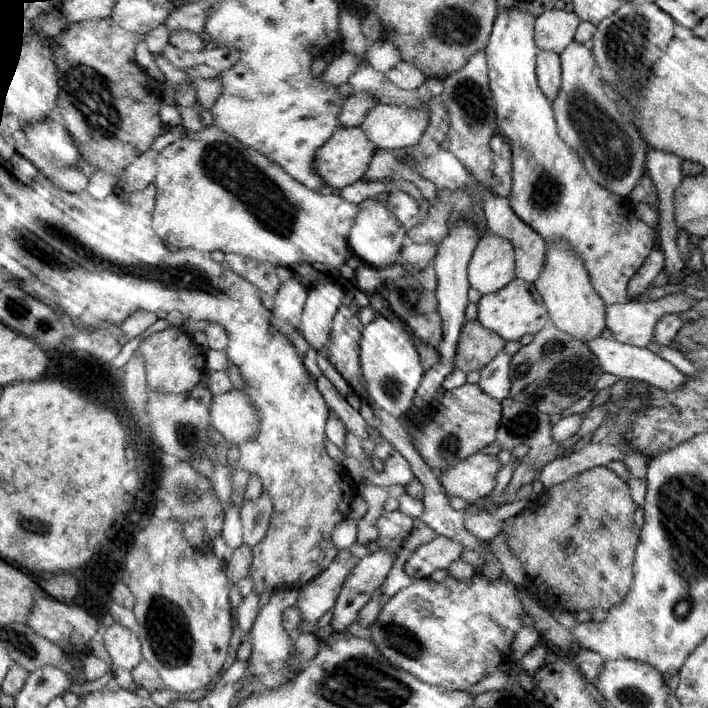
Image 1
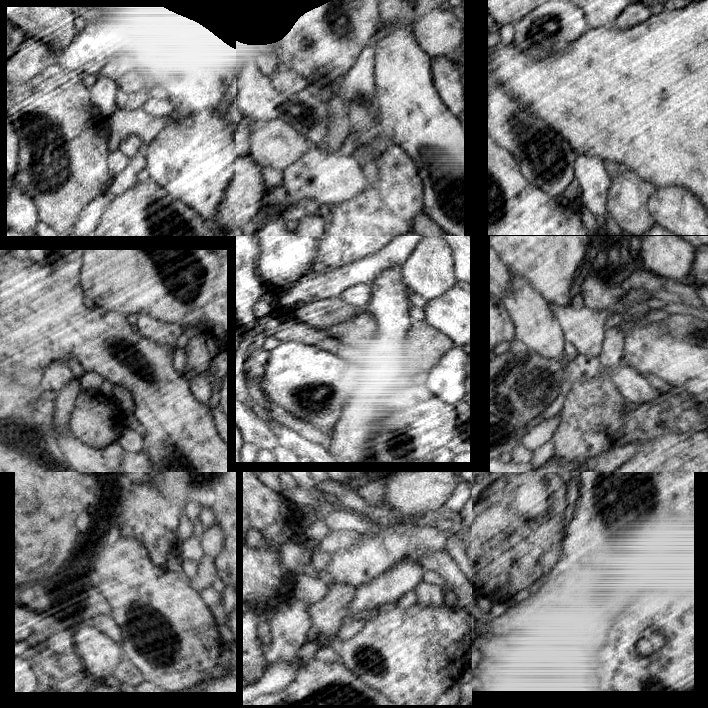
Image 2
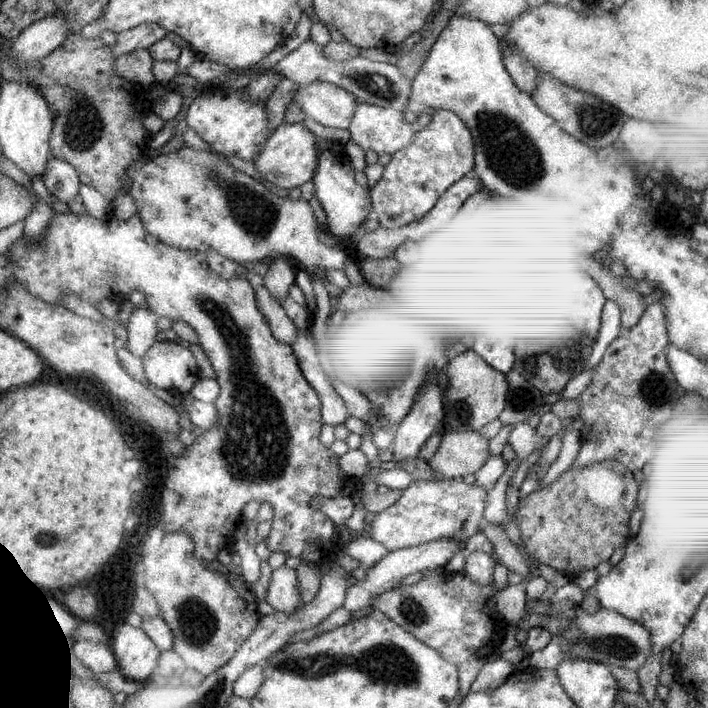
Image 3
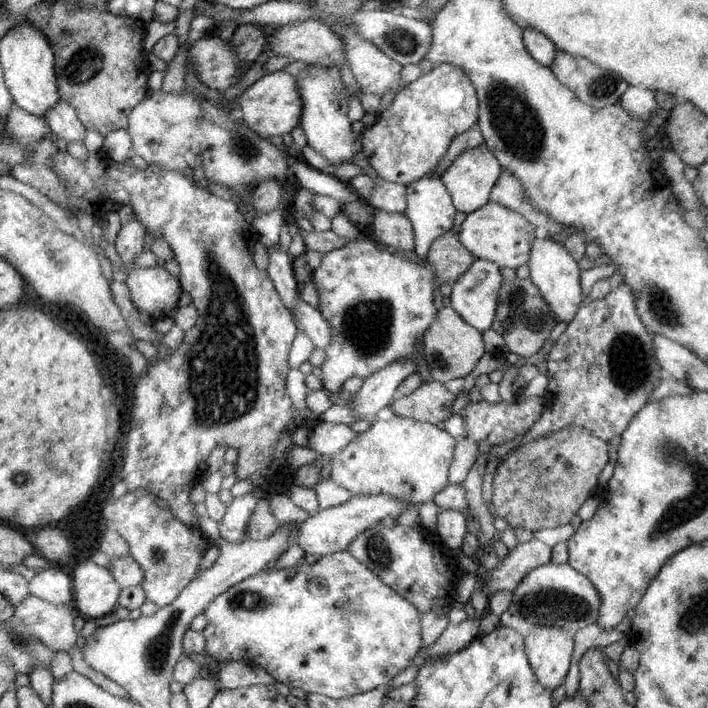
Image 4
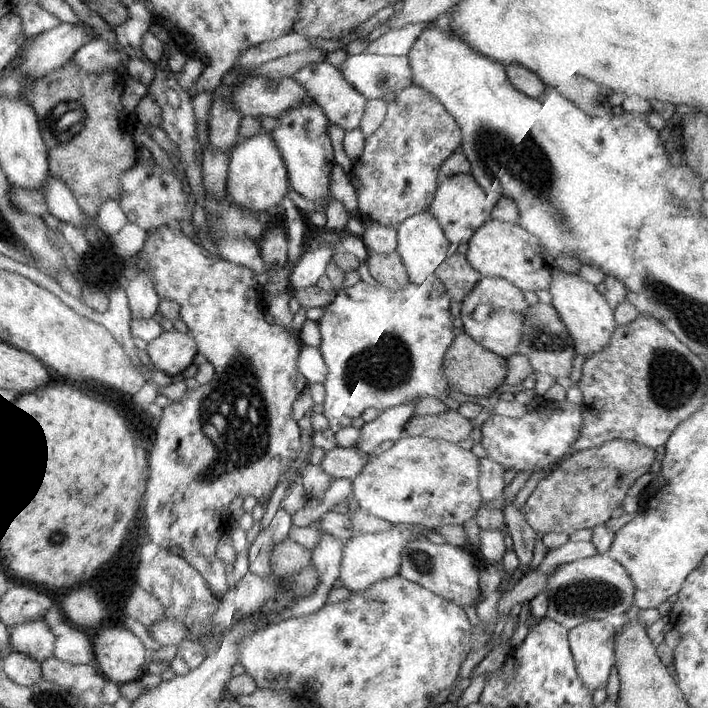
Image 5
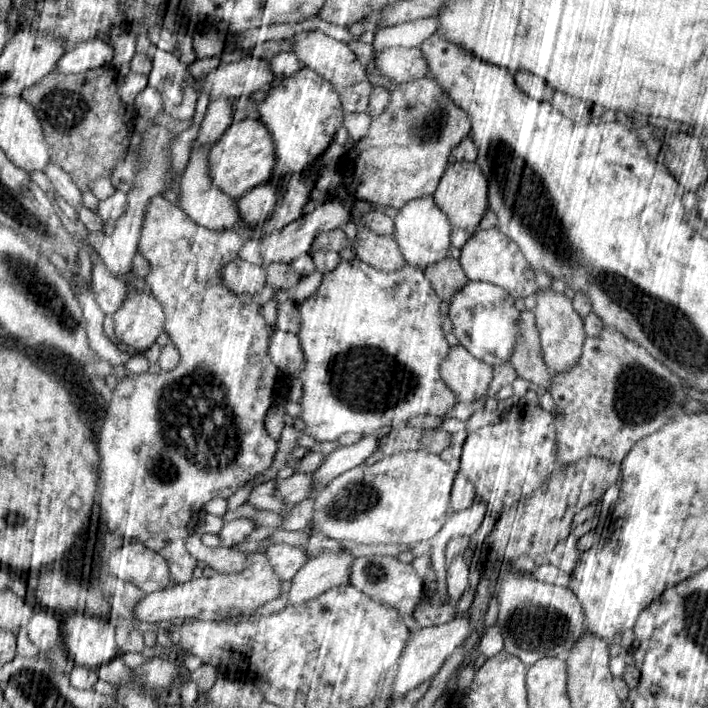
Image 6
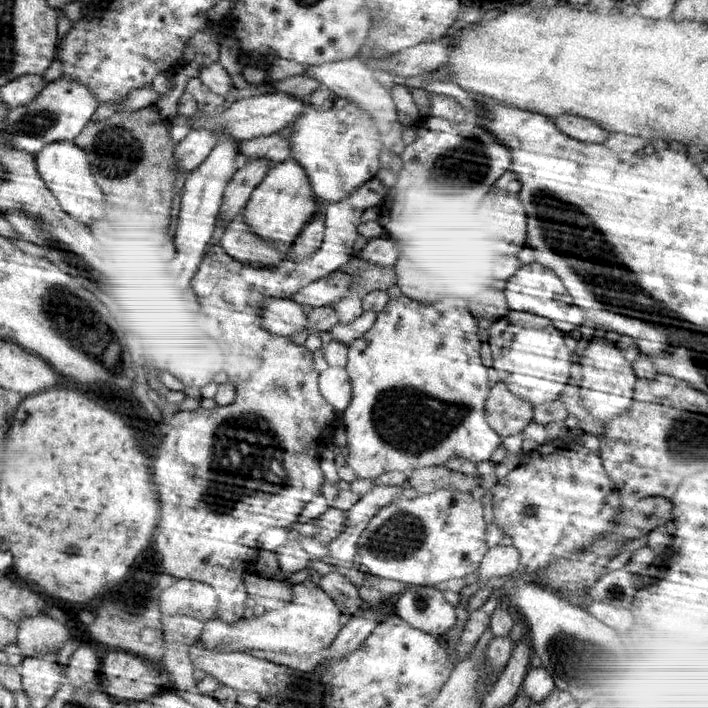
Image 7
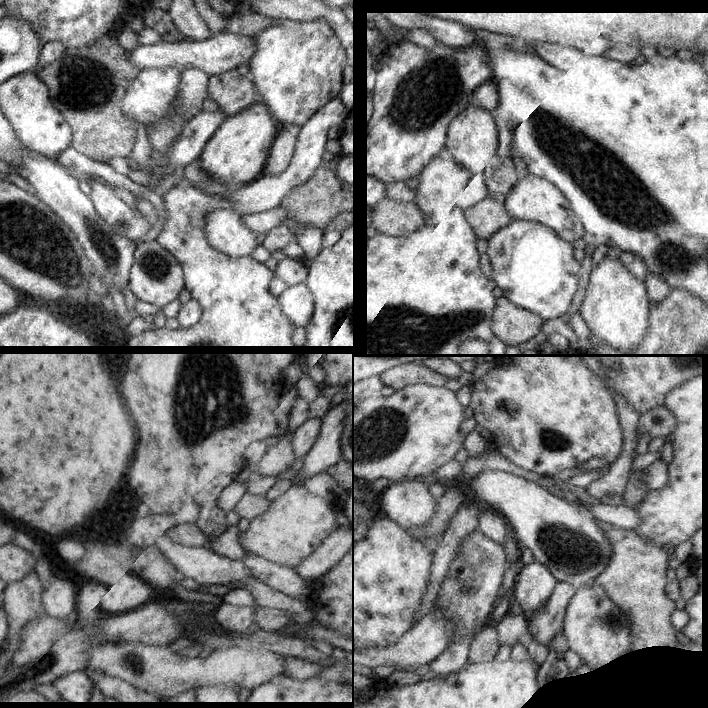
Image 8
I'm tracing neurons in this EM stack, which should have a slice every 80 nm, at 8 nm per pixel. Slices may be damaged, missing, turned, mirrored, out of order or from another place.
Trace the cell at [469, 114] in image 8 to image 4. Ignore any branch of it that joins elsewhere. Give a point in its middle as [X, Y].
[471, 176]

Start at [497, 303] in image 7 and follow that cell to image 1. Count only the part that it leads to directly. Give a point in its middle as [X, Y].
[476, 347]

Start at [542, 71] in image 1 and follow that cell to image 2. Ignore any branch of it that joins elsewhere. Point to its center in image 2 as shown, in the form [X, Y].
[448, 84]

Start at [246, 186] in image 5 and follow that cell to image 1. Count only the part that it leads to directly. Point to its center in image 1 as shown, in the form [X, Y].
[343, 162]

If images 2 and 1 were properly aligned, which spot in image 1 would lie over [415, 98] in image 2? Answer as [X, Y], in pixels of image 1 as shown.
[521, 95]

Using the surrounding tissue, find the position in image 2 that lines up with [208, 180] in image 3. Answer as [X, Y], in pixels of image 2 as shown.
[163, 229]

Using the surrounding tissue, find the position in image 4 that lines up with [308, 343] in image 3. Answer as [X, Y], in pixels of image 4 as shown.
[287, 277]

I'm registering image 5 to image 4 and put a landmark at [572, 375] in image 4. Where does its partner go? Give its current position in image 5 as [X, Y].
[608, 391]

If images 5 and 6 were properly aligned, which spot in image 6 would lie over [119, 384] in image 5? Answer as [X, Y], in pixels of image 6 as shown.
[73, 356]

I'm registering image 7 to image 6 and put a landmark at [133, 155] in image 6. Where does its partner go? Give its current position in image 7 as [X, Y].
[180, 196]

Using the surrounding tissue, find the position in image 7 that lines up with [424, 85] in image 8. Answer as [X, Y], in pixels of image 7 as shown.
[456, 161]

